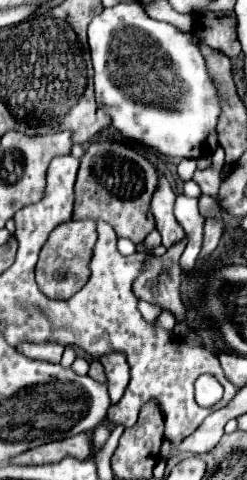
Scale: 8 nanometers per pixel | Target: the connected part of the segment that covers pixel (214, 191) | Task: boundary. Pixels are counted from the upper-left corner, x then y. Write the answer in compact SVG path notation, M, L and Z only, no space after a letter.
M222 151L222 157L212 161L212 167L204 169L204 171L196 171L192 181L198 183L198 187L202 189L204 195L210 195L210 197L218 197L218 187L220 187L220 167L224 165L224 151Z

